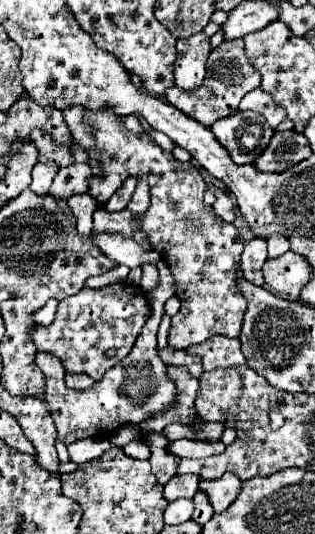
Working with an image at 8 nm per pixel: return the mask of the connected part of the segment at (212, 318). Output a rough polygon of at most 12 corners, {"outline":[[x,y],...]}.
{"outline":[[84,109],[105,204],[148,181],[142,229],[182,307],[170,347],[238,337],[244,243],[136,115]]}

